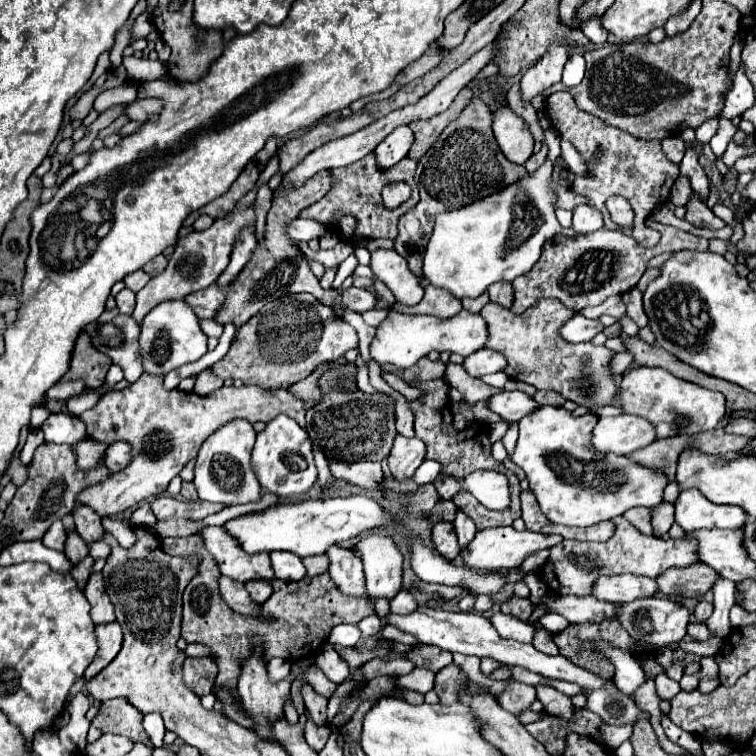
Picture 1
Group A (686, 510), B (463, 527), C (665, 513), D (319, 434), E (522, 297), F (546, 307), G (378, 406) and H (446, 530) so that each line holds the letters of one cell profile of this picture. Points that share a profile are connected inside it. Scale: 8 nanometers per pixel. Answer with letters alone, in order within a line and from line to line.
A
B
C
D G
E
F
H

